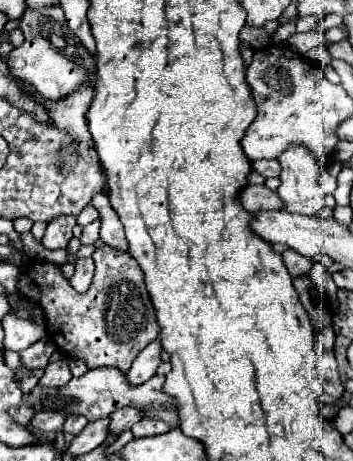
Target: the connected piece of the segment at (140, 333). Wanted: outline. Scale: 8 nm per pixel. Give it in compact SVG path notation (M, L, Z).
M104 245L96 249L92 259L96 273L86 293L76 293L68 279L62 277L58 265L42 261L32 261L22 267L18 293L42 307L48 333L58 349L86 361L90 369L116 367L128 371L132 359L158 337L154 307L144 287L142 271L128 253L118 253Z

